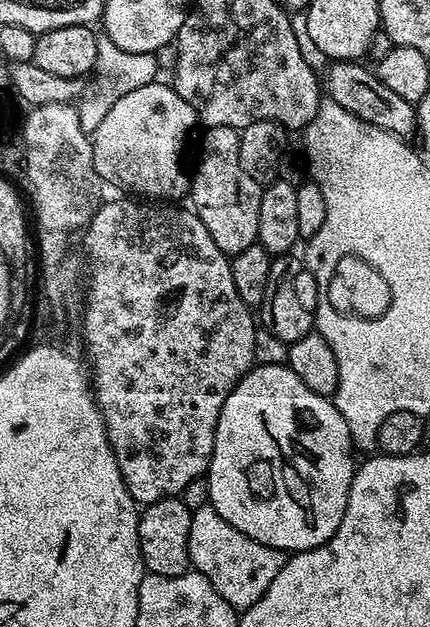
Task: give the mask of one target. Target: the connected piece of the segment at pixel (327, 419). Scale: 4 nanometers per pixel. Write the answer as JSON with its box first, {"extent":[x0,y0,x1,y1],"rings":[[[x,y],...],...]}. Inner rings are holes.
{"extent":[206,364,354,554],"rings":[[[262,364],[253,367],[236,383],[234,390],[228,393],[220,411],[218,426],[214,434],[214,450],[206,473],[208,503],[214,510],[218,510],[218,514],[222,514],[222,518],[226,518],[226,522],[230,522],[230,526],[234,526],[234,530],[242,530],[242,534],[271,548],[278,548],[285,554],[318,548],[321,544],[328,543],[328,539],[338,530],[346,514],[346,502],[350,494],[350,482],[354,471],[352,452],[354,453],[354,445],[350,438],[348,420],[342,418],[342,414],[338,412],[335,403],[329,397],[314,394],[314,390],[310,390],[310,386],[306,386],[306,382],[302,382],[302,378],[298,378],[298,374],[294,374],[285,365]]]}

